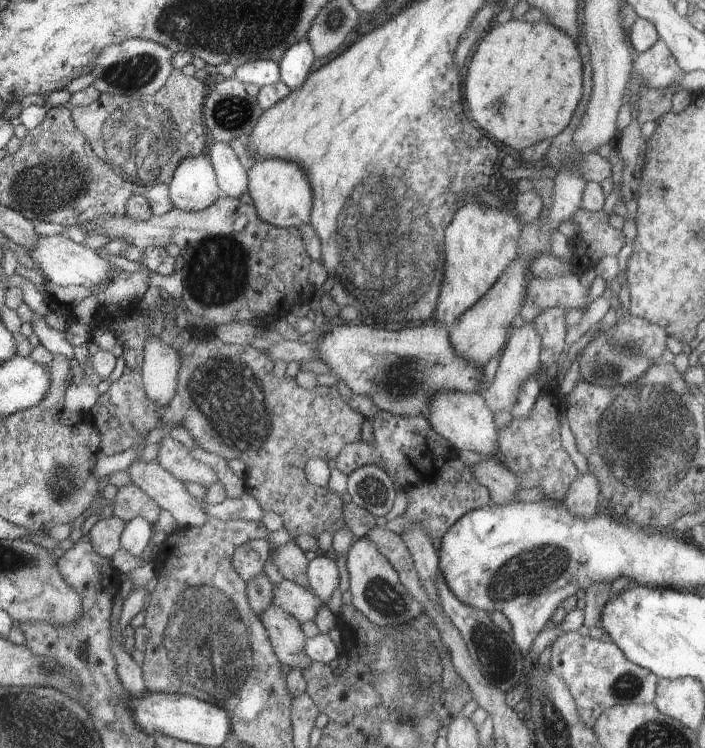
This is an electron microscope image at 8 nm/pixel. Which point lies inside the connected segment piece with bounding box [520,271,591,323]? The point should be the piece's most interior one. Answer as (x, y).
(565, 292)

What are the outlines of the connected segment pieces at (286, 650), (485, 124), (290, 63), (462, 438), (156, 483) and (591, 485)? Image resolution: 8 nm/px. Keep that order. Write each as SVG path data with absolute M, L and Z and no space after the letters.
M271 603L259 616L261 622L268 628L269 639L274 652L282 664L290 669L306 669L312 662L306 654L306 634L300 627L300 620L294 618Z
M522 18L489 29L466 68L465 100L470 115L485 134L519 153L541 141L554 139L570 124L582 96L582 60L572 37L546 20L530 23Z
M306 39L294 44L286 50L285 57L277 63L281 73L281 82L285 83L292 92L303 86L309 78L316 57Z
M441 391L431 401L426 418L433 430L458 451L467 450L482 457L499 458L499 430L494 423L492 408L485 402L482 394Z
M142 458L130 464L127 468L131 483L141 488L141 490L158 504L158 507L172 513L179 526L200 527L203 526L209 517L203 512L200 500L193 498L186 489L186 482L176 479L170 471L166 471L156 460L146 463Z
M590 472L580 474L571 484L563 506L572 514L588 519L596 515L599 496L599 480Z

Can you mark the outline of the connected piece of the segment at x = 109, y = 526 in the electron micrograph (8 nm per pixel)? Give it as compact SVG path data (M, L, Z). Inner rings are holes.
M108 513L105 518L92 526L88 534L92 540L92 550L105 558L116 554L121 544L120 534L124 533L126 526L124 519L113 517Z

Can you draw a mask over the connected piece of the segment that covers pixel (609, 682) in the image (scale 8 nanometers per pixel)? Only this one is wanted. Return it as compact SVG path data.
M578 631L564 632L554 642L550 650L550 667L565 680L573 698L576 700L580 716L590 728L603 716L606 710L617 705L650 705L657 699L658 678L652 671L645 670L628 658L614 642L602 642Z

